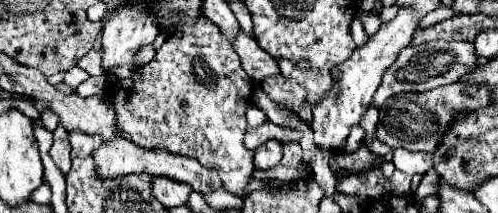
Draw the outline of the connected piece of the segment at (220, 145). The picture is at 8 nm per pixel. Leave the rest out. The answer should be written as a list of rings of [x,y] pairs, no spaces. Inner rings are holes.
[[[201,17],[195,29],[181,29],[179,35],[167,39],[155,59],[133,73],[133,79],[129,99],[113,101],[117,125],[125,131],[123,137],[139,147],[159,147],[195,157],[201,165],[219,173],[229,193],[245,197],[255,171],[253,151],[243,143],[247,131],[245,107],[253,83],[243,73],[239,55],[223,33],[207,17]]]

